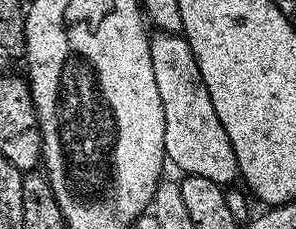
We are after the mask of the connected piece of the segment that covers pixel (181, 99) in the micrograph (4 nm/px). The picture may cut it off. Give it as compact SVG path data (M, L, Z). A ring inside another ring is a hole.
M155 31L150 38L150 53L160 102L164 105L167 161L187 176L208 178L208 182L219 186L233 185L239 179L236 154L232 142L228 142L228 134L224 134L224 126L220 126L220 118L216 118L216 106L212 106L204 78L200 78L200 66L196 66L192 46L177 32Z

